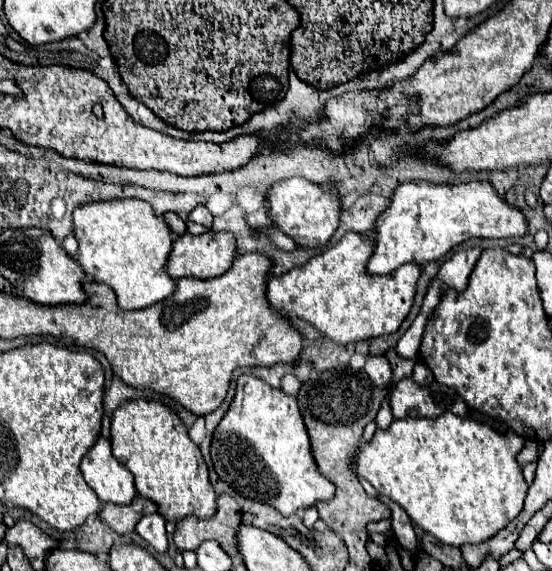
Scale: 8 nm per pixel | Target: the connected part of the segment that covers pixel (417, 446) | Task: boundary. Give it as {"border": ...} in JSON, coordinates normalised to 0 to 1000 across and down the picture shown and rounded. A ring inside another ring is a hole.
{"border":[[[803,722],[792,732],[712,736],[701,753],[683,753],[668,778],[658,778],[639,799],[639,823],[668,841],[687,862],[719,879],[741,907],[770,932],[792,939],[803,953],[839,956],[871,953],[911,928],[947,890],[955,844],[947,837],[937,795],[951,771],[933,757],[900,757],[879,739],[835,732]]]}

